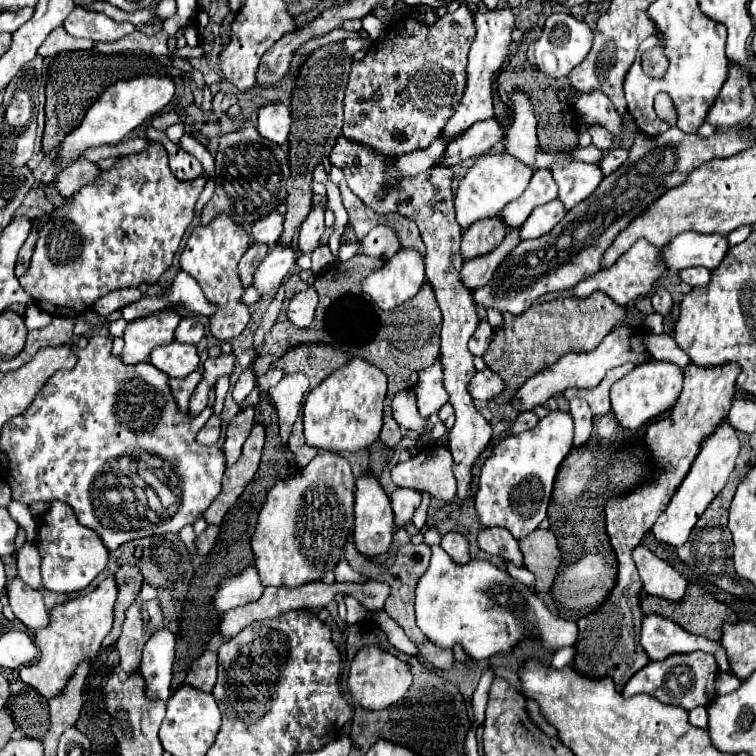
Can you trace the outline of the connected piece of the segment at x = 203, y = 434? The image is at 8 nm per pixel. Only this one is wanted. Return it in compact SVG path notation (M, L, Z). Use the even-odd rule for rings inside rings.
M212 415L212 419L198 431L196 441L200 445L214 445L218 441L218 437L220 437L220 417Z

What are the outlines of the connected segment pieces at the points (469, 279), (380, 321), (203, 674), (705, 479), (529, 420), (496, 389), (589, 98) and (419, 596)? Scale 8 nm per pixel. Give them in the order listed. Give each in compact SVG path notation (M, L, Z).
M514 229L504 239L504 243L500 247L496 247L492 253L482 255L472 261L464 261L462 271L460 271L460 283L466 285L468 289L482 287L482 283L488 283L490 275L494 275L494 267L498 267L498 259L502 259L502 255L506 255L506 251L510 251L510 247L514 247L514 243L520 243L518 229Z
M338 263L332 265L324 275L316 277L312 287L320 297L312 325L306 329L296 329L286 317L284 305L276 325L266 335L264 347L258 353L258 359L254 363L256 375L266 373L266 369L276 363L290 347L302 343L326 343L334 349L340 347L350 357L360 357L372 365L378 365L384 371L384 375L388 377L388 395L384 401L384 409L388 409L388 401L394 397L394 393L402 389L412 389L416 385L418 371L426 369L438 357L438 327L442 323L442 313L438 311L434 289L430 287L430 283L424 283L420 293L400 305L396 311L382 311L374 307L372 301L362 295L360 281L354 277L354 273L340 273Z
M204 651L188 669L184 685L194 687L204 693L210 693L214 683L216 683L216 653Z
M722 423L718 427L718 431L704 441L698 457L694 459L690 473L684 477L682 485L678 487L678 491L674 493L674 497L670 499L666 511L658 517L658 521L652 527L652 533L658 541L668 543L668 545L684 545L692 527L696 525L698 517L706 511L706 507L710 505L710 501L722 491L722 487L726 485L732 469L734 469L734 461L738 457L740 451L740 443L736 437L736 431L730 427L730 423Z
M526 411L519 414L516 421L510 426L508 436L518 435L523 430L532 429L540 419L532 411Z
M484 369L478 371L474 375L474 379L468 385L468 391L474 399L484 399L484 401L492 401L494 397L498 397L504 391L504 381L500 379L498 373L494 373L492 369Z
M600 91L590 93L590 95L582 95L576 103L578 111L584 117L586 127L592 125L602 125L606 127L612 135L622 135L624 133L624 125L622 125L622 117L616 113L614 105L610 103L610 99L606 99L606 95L602 95Z
M440 545L432 547L432 561L428 571L422 575L416 587L416 623L422 633L436 643L438 647L454 647L454 643L462 643L464 651L474 659L488 659L496 653L510 653L522 639L534 637L542 643L542 647L550 653L556 653L562 647L568 647L578 637L578 627L574 621L566 621L556 617L544 601L524 583L512 579L506 571L498 569L490 561L472 559L466 565L456 565L450 557L444 555Z

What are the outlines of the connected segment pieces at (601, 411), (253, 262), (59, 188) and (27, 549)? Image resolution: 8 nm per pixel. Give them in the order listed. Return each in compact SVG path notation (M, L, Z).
M624 363L620 367L614 367L606 373L606 377L600 381L598 387L594 387L594 389L568 389L568 391L564 391L564 397L568 401L574 397L582 397L588 401L588 405L596 417L608 415L610 413L610 387L614 381L624 377L630 369L634 369L634 363Z
M254 243L246 253L244 257L240 259L240 279L244 283L244 287L250 287L252 281L254 281L254 273L258 269L258 265L262 263L262 259L266 257L268 253L268 245L264 243Z
M76 161L72 163L68 169L64 169L58 179L56 179L56 193L60 197L70 197L74 195L74 191L78 191L78 187L86 185L90 179L94 179L94 175L98 175L98 167L90 161Z
M26 543L18 555L16 555L16 575L32 589L40 589L42 577L40 577L40 555L34 547L34 543Z

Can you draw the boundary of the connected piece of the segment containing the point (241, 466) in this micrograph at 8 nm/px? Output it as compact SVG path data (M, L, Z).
M258 423L252 427L252 431L242 447L242 457L238 459L238 463L234 467L226 469L220 495L204 511L204 519L208 525L220 525L226 511L236 503L236 499L242 495L246 485L252 481L252 477L258 469L258 463L260 463L262 447L264 447L264 425Z

